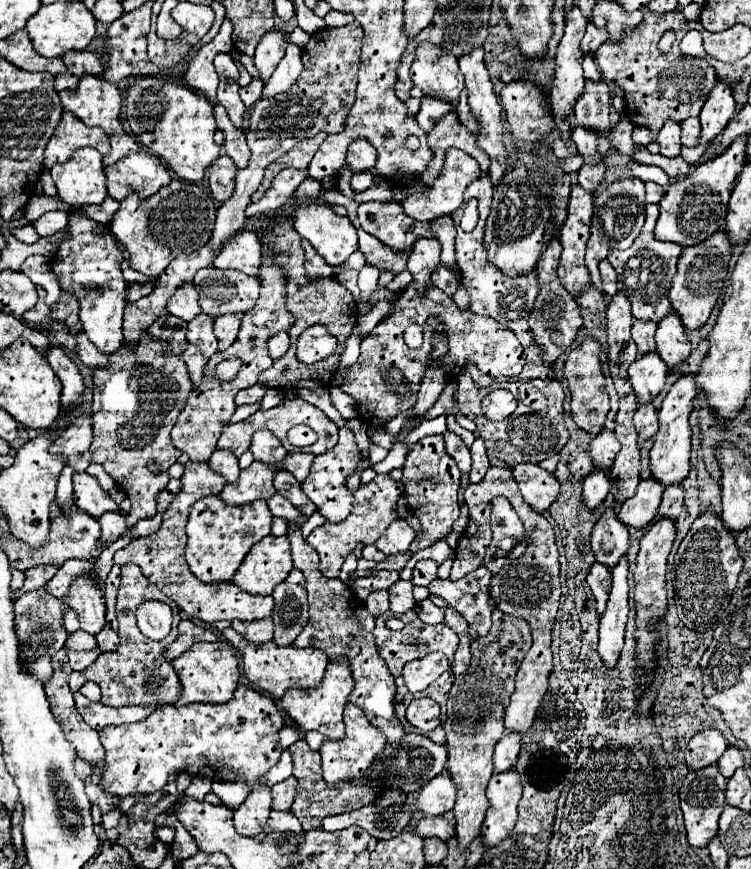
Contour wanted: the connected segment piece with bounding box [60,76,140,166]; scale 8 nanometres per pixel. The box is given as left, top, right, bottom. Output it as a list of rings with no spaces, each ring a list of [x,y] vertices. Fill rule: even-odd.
[[[84,76],[84,78],[80,78],[76,90],[62,90],[60,92],[60,100],[62,100],[64,110],[68,110],[74,116],[78,116],[86,126],[100,126],[110,136],[112,150],[110,150],[110,154],[106,154],[102,158],[102,164],[104,166],[110,166],[110,164],[118,162],[124,154],[140,148],[136,144],[136,140],[130,134],[124,134],[124,130],[122,130],[122,124],[120,124],[122,96],[120,96],[120,90],[112,82],[106,82],[100,76]]]

